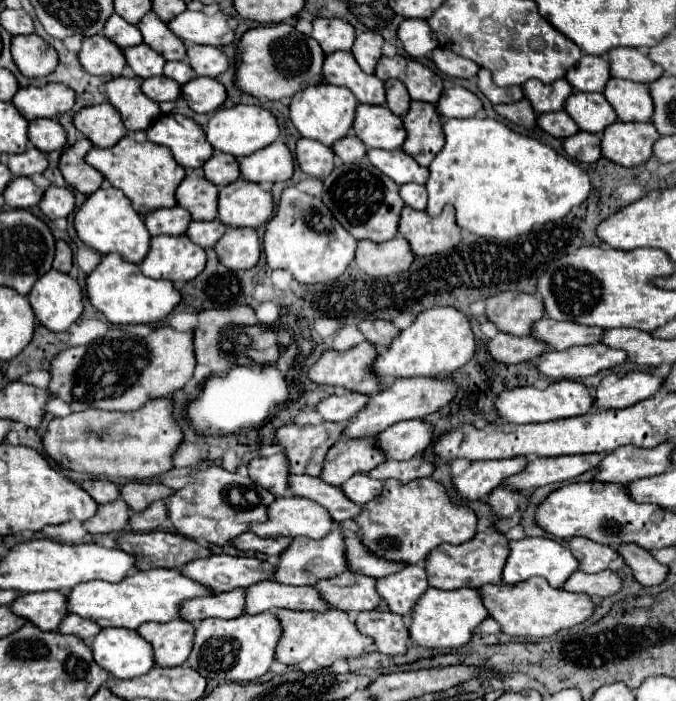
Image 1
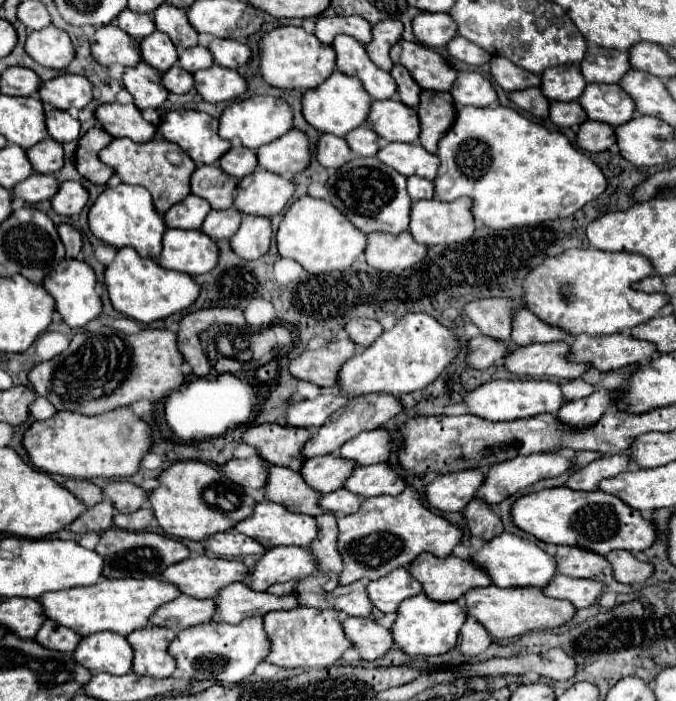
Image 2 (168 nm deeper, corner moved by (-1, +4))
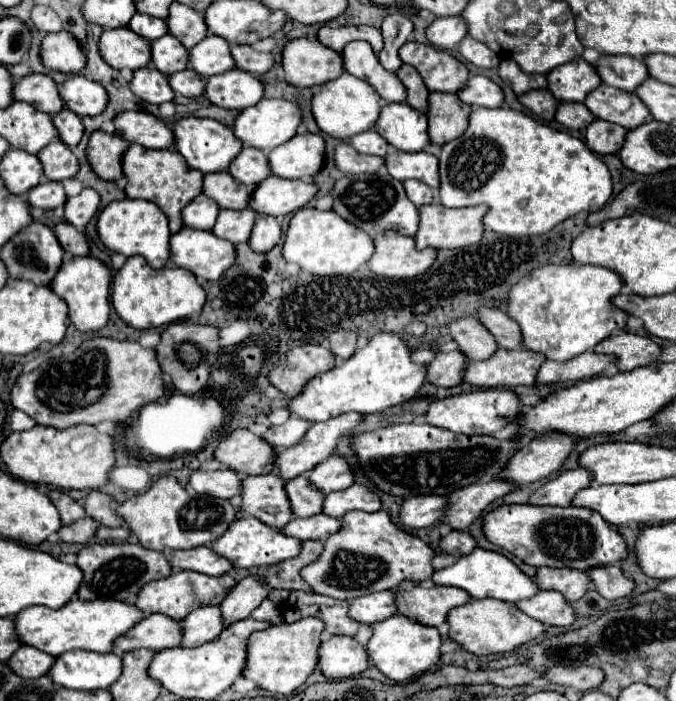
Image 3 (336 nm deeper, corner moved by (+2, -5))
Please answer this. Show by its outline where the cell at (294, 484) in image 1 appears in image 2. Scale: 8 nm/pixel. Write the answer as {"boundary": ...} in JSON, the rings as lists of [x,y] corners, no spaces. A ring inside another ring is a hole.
{"boundary":[[[271,466],[269,468],[269,480],[265,486],[265,498],[279,502],[283,506],[289,506],[293,512],[303,512],[311,516],[329,514],[331,510],[325,510],[319,506],[321,494],[313,490],[311,486],[305,486],[305,480],[295,470],[285,470],[283,466]]]}

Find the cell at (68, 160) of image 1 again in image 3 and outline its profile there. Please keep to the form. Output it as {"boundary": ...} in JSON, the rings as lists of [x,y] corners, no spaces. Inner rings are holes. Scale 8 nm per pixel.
{"boundary":[[[94,131],[86,151],[88,151],[88,161],[98,173],[98,177],[108,181],[116,181],[118,177],[122,177],[120,157],[124,157],[128,147],[130,143],[126,143],[126,139],[122,139],[116,133]]]}

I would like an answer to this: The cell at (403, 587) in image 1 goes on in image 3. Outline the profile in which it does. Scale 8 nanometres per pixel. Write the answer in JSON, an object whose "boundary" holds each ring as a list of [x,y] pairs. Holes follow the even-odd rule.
{"boundary":[[[382,591],[382,593],[370,593],[364,597],[358,597],[352,601],[348,615],[358,623],[378,623],[396,613],[394,605],[394,591]]]}

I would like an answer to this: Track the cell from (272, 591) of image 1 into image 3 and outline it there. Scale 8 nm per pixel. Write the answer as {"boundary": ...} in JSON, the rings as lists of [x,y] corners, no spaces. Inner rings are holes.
{"boundary":[[[200,607],[192,611],[180,623],[182,627],[182,647],[200,647],[216,639],[226,627],[222,627],[222,617],[218,607]]]}

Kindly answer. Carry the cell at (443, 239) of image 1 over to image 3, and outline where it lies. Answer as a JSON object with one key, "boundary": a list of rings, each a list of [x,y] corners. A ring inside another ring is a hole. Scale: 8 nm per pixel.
{"boundary":[[[436,203],[424,205],[424,207],[420,207],[420,229],[414,237],[416,247],[418,249],[426,249],[426,247],[458,249],[458,247],[476,245],[476,243],[480,243],[482,233],[484,233],[484,225],[482,225],[484,215],[486,215],[486,207],[482,207],[482,205],[466,207],[466,209],[450,209],[450,207],[442,207]]]}

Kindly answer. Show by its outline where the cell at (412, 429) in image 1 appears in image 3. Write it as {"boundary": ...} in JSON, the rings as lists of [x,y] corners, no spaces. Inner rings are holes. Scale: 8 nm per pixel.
{"boundary":[[[330,457],[308,473],[308,481],[324,495],[332,491],[346,489],[354,483],[352,471],[348,469],[348,461],[342,457]]]}

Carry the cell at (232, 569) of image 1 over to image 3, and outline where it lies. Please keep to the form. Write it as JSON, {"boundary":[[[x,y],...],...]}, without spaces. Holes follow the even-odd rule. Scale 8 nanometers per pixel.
{"boundary":[[[174,571],[172,575],[142,587],[142,591],[138,593],[138,599],[136,599],[136,607],[146,615],[148,613],[150,615],[162,613],[162,615],[166,615],[174,621],[182,621],[190,611],[194,611],[198,607],[220,605],[234,585],[236,585],[236,581],[230,575],[208,577],[208,575],[202,575],[202,573],[196,573],[196,571]]]}

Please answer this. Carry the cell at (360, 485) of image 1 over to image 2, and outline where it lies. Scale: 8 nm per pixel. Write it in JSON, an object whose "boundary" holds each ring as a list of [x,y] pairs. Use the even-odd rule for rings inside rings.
{"boundary":[[[343,486],[339,490],[333,490],[329,494],[325,494],[325,498],[321,496],[321,506],[333,512],[341,512],[341,514],[353,514],[359,510],[363,498],[357,498],[357,494],[349,494],[349,490],[345,490]]]}

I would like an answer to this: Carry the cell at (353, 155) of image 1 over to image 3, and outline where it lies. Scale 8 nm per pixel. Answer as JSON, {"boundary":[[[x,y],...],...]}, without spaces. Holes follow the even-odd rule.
{"boundary":[[[370,129],[366,133],[354,135],[350,139],[350,145],[358,151],[358,153],[366,153],[366,155],[380,155],[384,157],[388,151],[388,143],[386,139],[382,139],[382,135],[378,135],[376,129]]]}

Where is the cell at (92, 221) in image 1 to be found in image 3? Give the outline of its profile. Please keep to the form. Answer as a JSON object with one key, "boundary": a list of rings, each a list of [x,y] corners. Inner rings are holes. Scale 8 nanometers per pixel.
{"boundary":[[[124,199],[110,203],[98,217],[98,233],[102,243],[126,257],[142,255],[146,257],[148,265],[154,269],[162,269],[168,265],[170,259],[170,229],[168,219],[156,203],[138,201],[138,199]]]}

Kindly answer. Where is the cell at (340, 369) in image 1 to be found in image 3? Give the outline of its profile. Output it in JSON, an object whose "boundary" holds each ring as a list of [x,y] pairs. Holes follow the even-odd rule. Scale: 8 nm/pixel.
{"boundary":[[[302,345],[290,349],[268,373],[270,383],[288,397],[296,397],[304,385],[318,373],[334,367],[334,355],[320,345]]]}

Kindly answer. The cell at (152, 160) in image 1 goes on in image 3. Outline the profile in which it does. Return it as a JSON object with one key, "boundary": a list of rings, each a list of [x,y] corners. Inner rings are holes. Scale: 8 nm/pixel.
{"boundary":[[[130,145],[122,161],[124,175],[128,177],[126,195],[130,199],[146,199],[156,203],[170,219],[170,231],[176,233],[182,223],[182,207],[186,207],[198,193],[202,193],[202,171],[188,167],[186,159],[176,151],[158,151],[158,149],[144,149],[140,145]]]}

